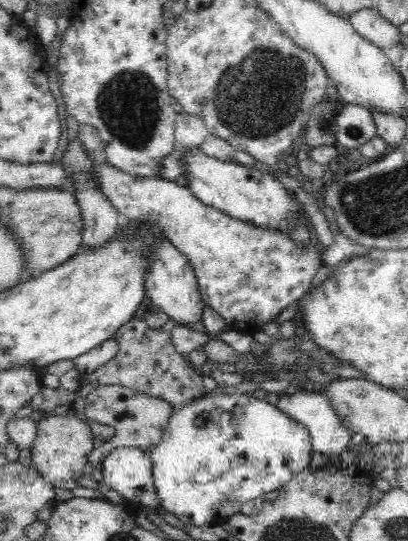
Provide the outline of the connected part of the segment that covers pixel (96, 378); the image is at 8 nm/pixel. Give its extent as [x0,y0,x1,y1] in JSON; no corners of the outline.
[71,318,207,442]

